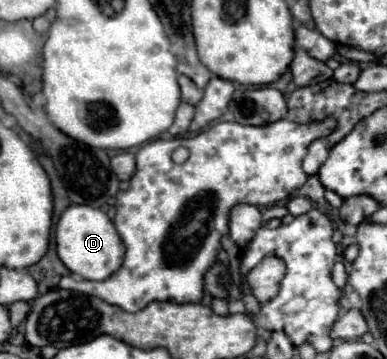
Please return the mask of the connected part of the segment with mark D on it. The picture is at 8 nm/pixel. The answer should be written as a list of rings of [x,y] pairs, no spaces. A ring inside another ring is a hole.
[[[70,205],[56,225],[56,251],[62,263],[86,281],[104,281],[114,275],[124,261],[124,243],[110,217],[90,205]]]

